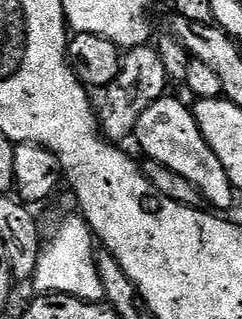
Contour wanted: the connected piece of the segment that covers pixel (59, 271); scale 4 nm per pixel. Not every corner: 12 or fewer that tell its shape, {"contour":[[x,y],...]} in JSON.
{"contour":[[74,214],[42,247],[36,291],[104,301],[95,237]]}

